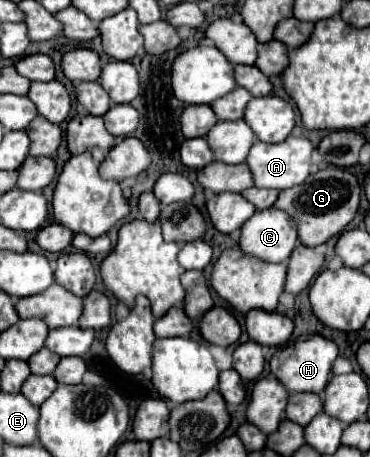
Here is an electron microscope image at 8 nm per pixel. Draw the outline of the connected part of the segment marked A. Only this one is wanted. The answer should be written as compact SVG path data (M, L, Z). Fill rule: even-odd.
M288 136L280 144L266 144L266 142L256 142L250 148L250 154L246 158L252 174L254 174L254 186L258 188L276 188L276 190L286 190L292 186L302 184L306 176L310 176L310 166L312 166L312 152L314 146L308 138L296 138Z

